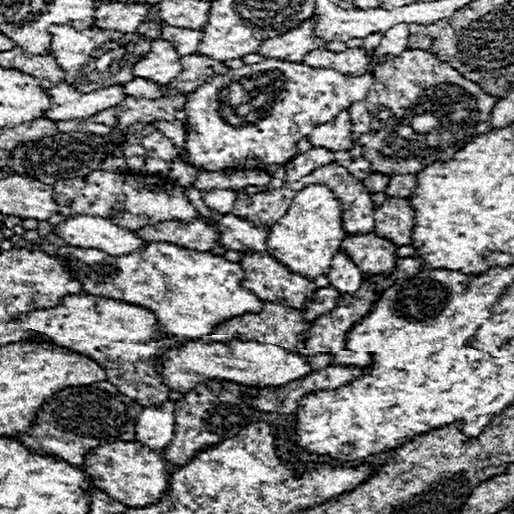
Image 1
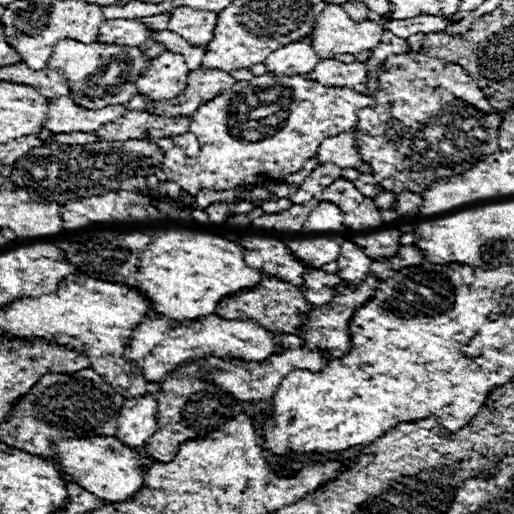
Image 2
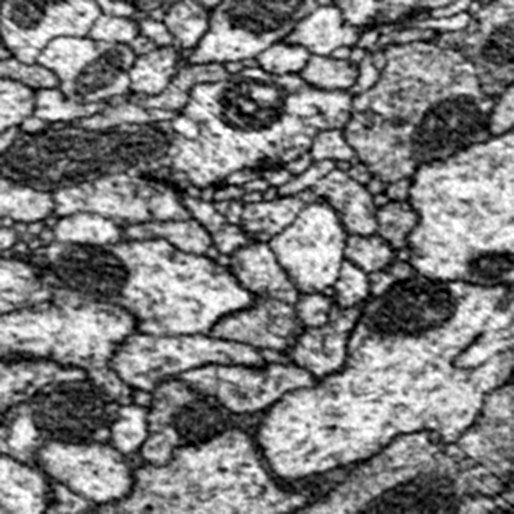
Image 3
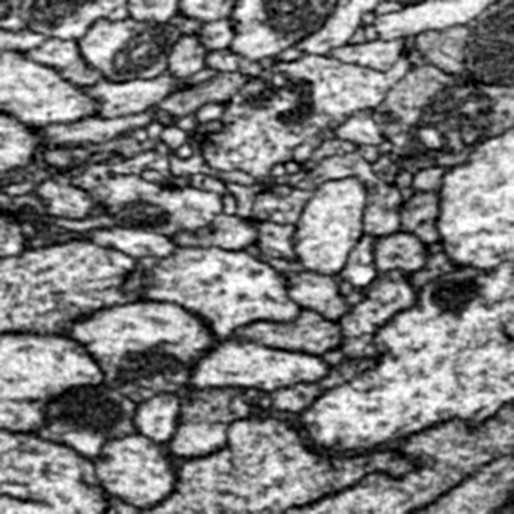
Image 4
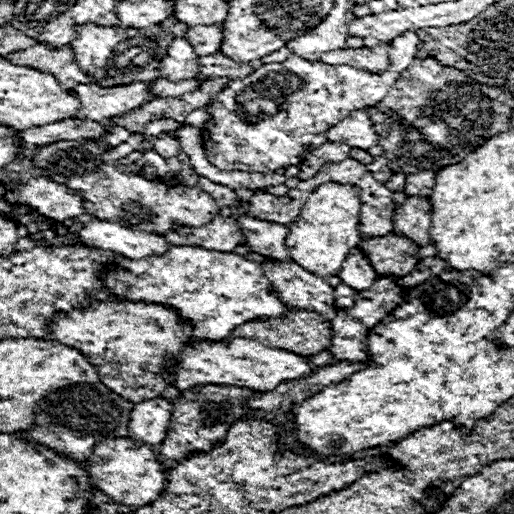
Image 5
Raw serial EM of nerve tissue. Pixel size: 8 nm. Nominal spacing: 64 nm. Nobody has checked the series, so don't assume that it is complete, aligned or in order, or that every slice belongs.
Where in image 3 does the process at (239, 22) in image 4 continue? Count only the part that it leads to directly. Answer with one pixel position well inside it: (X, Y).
(250, 22)

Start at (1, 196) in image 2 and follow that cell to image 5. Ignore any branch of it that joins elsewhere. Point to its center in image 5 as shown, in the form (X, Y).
(54, 202)

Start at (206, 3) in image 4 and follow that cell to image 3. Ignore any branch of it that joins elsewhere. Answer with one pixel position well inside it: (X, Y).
(188, 22)

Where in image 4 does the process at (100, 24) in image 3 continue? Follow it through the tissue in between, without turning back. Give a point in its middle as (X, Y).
(142, 7)

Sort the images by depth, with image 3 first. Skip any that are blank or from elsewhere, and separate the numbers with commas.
3, 2, 1, 5, 4

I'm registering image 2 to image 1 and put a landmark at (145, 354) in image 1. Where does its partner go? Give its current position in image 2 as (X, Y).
(131, 339)

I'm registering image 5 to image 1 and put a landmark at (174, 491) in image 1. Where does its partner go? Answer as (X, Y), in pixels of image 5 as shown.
(162, 490)

